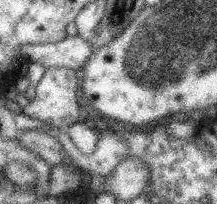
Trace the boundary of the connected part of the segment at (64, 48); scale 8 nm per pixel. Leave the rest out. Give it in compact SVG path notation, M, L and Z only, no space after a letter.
M77 34L67 35L63 41L53 43L22 44L20 54L29 61L42 64L45 69L66 66L77 70L87 64L92 47L89 41Z

